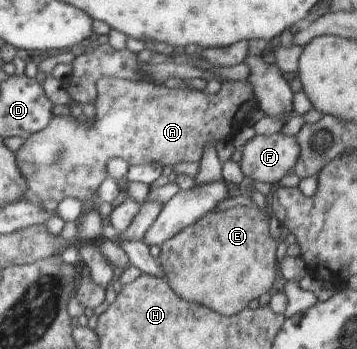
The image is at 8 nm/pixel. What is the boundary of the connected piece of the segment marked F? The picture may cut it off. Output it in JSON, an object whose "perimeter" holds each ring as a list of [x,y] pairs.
{"perimeter":[[[281,132],[273,135],[256,135],[242,149],[241,171],[245,177],[277,186],[289,170],[294,170],[301,147],[295,135]]]}

